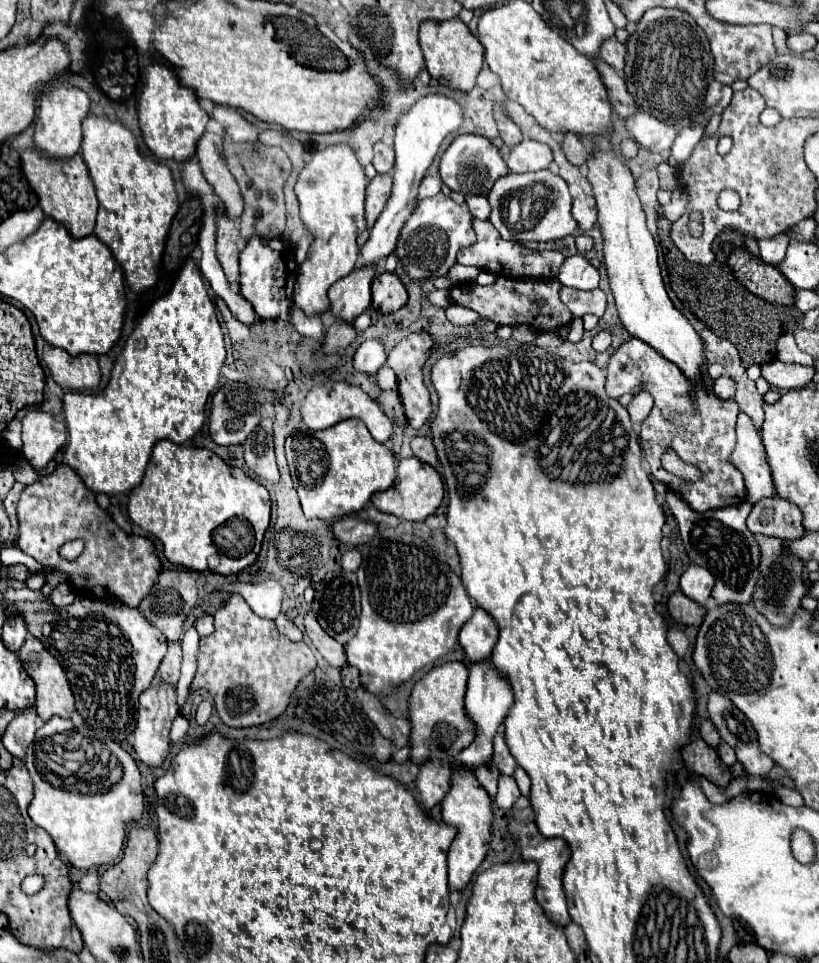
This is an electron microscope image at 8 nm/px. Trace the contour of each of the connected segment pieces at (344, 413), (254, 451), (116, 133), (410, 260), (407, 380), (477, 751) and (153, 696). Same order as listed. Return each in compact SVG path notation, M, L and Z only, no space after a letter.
M343 381L341 383L323 383L323 385L313 387L307 393L307 399L303 403L301 415L303 415L305 425L309 429L313 429L313 431L329 429L329 427L333 427L335 423L339 423L343 419L357 417L357 419L361 419L367 425L369 433L379 443L385 443L391 437L391 433L393 433L393 423L385 417L385 413L381 411L381 407L363 389L359 389L355 385L349 385L349 383L343 383Z
M261 419L259 427L247 437L243 443L245 447L245 463L251 471L255 471L259 477L277 483L279 481L279 469L275 463L273 453L273 423L271 419Z
M87 115L83 121L81 155L99 199L95 235L111 249L131 289L145 291L157 281L165 239L179 209L171 171L167 165L141 155L133 133L121 121L99 115Z
M437 193L435 197L417 199L415 211L411 211L407 223L401 227L399 241L395 247L395 255L403 265L403 271L413 279L437 279L445 277L447 271L455 265L455 257L459 249L476 243L477 238L471 227L473 215L467 205L453 203L445 193Z
M421 333L421 335L409 335L405 341L401 341L387 357L387 365L397 373L397 385L399 385L399 395L403 399L403 405L405 405L405 415L407 415L407 421L413 429L419 429L429 413L431 413L431 403L429 403L429 391L423 383L423 375L421 375L421 367L429 355L429 351L435 347L433 339L427 335L427 333Z
M491 661L485 663L475 663L469 667L469 681L467 681L467 695L465 695L465 713L469 717L469 721L475 727L475 739L473 743L463 749L455 758L473 769L487 765L493 757L493 739L499 733L499 727L503 725L509 709L513 705L513 693L511 687L507 685L505 679L501 679L501 675L491 667Z
M155 681L143 695L139 697L139 709L137 709L137 727L133 731L133 749L137 757L147 763L149 767L157 767L163 763L163 759L169 753L169 729L173 719L179 715L177 707L177 689L165 681Z

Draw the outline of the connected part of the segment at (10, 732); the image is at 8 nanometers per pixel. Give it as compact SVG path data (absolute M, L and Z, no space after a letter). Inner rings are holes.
M33 707L15 713L13 721L9 723L9 727L7 727L7 731L5 731L3 739L1 739L5 749L11 755L17 755L19 759L25 757L25 747L33 741L33 735L37 731L35 717L37 717L37 713L35 713Z

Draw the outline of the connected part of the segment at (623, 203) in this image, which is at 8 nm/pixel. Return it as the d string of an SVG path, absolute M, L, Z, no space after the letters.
M609 137L597 139L597 149L587 159L587 179L591 183L593 197L599 209L599 223L605 239L605 265L619 319L633 337L649 343L685 373L685 377L693 383L691 399L695 399L697 385L705 379L705 369L709 365L707 357L703 355L703 339L691 327L685 315L675 309L665 291L657 265L657 247L653 235L647 231L645 225L645 213L635 193L633 173L623 163L623 157L613 149Z

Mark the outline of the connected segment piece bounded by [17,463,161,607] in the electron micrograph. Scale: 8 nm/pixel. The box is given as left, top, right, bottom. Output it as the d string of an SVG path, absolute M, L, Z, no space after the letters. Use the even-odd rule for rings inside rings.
M61 463L51 475L45 475L23 489L17 505L17 517L17 547L45 569L67 573L67 581L75 595L115 599L123 605L137 607L155 585L155 579L159 579L161 561L157 557L155 543L147 537L129 535L121 527L117 527L115 533L111 517L95 503L93 491L89 491L77 473L65 463ZM71 539L85 541L85 551L75 561L63 561L59 557L59 549Z

